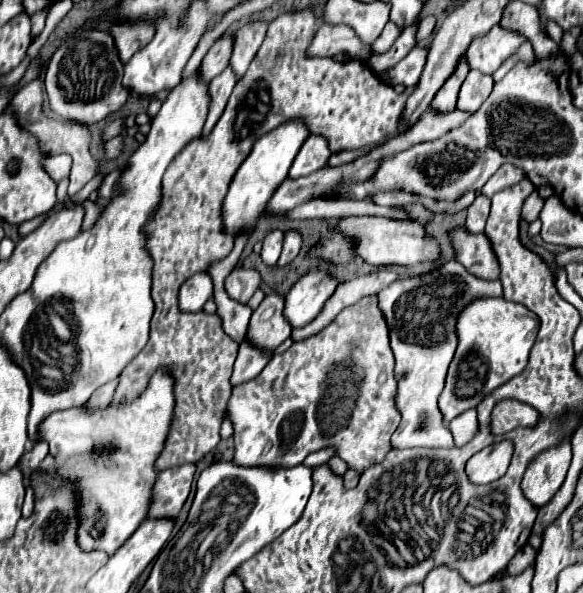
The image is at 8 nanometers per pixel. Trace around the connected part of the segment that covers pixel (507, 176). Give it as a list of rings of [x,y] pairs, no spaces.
[[[504,164],[504,166],[502,166],[500,170],[496,170],[496,174],[484,184],[482,194],[490,198],[490,196],[494,196],[494,194],[500,192],[500,190],[518,184],[522,178],[524,178],[524,172],[522,172],[522,170],[514,168],[512,164]]]

